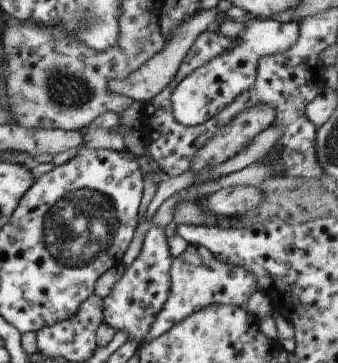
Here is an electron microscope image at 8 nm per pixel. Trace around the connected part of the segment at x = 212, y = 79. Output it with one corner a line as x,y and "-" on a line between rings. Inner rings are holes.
249,16
242,21
245,24
241,31
243,34
235,39
237,46
233,50
225,50
217,54
201,68
186,76
171,94
173,116
179,124
197,126
207,122
211,116
219,114
227,104
231,104
237,98
237,95
244,93
247,88
255,84
260,58
273,53
283,53
291,48
299,38
298,22
279,23
273,19
262,20
260,18
253,21
249,20

